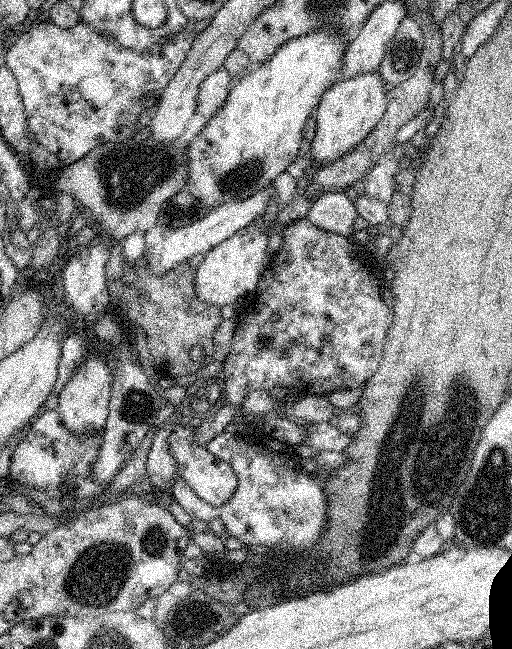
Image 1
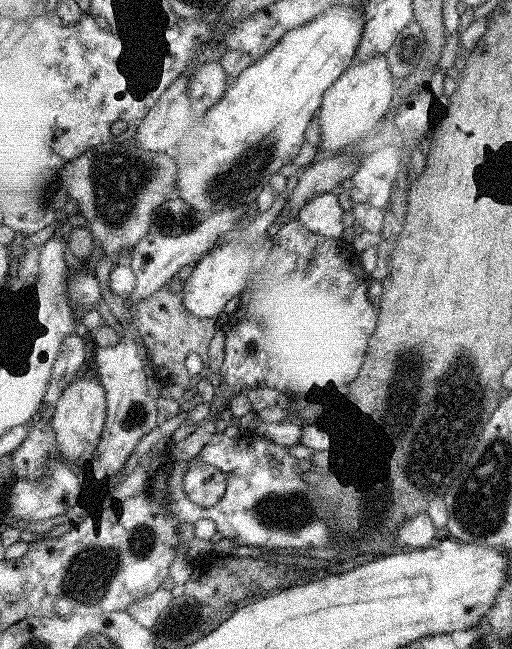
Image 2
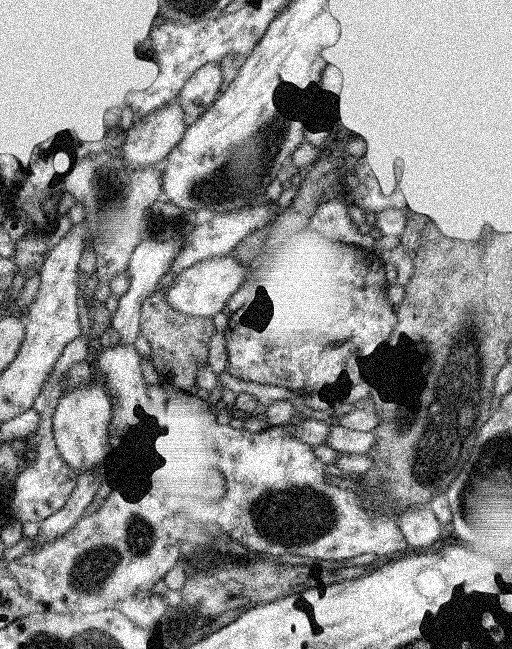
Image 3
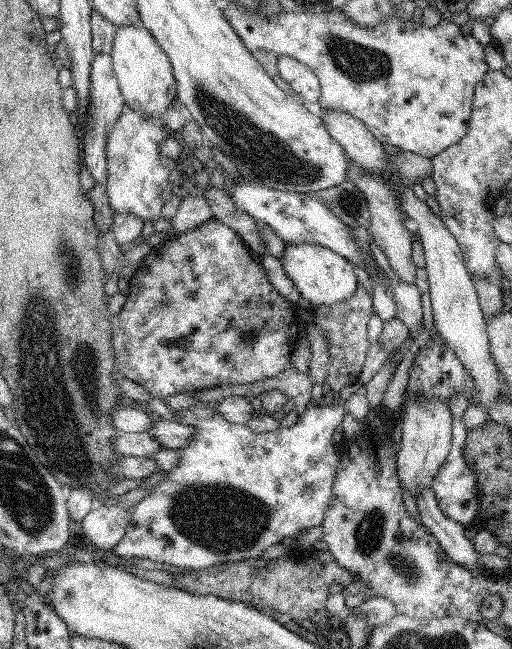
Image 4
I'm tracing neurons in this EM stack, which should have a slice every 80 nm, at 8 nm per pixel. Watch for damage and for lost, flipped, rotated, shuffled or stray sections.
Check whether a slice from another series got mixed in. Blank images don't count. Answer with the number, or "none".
none

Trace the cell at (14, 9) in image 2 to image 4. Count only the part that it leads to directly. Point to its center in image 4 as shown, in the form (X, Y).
(490, 4)

